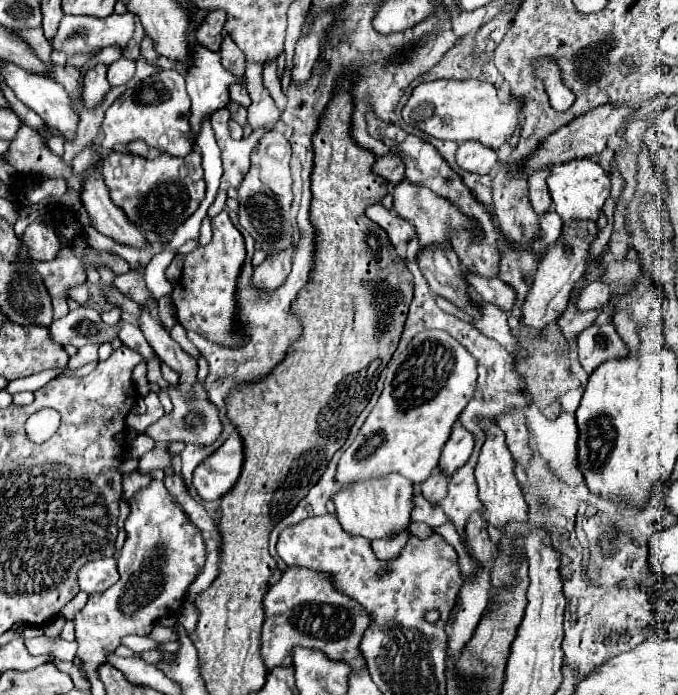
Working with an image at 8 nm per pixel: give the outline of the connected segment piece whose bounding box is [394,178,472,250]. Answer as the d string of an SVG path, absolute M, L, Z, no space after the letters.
M406 178L394 186L394 210L416 228L420 246L432 246L436 242L442 242L448 250L452 250L452 246L448 242L448 232L450 230L458 230L458 228L470 228L472 226L472 220L466 218L448 200L436 196L432 190L426 190L422 186L414 186Z

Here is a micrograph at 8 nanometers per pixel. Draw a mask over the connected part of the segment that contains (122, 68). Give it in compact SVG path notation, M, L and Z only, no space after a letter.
M122 56L120 60L116 60L116 62L112 62L108 66L108 82L112 86L122 86L122 84L126 84L134 76L134 70L136 70L134 62Z

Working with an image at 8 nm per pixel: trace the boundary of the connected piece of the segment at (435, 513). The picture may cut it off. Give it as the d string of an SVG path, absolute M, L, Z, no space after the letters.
M420 492L418 494L414 494L414 498L412 498L412 504L414 504L414 508L412 508L412 520L414 522L426 522L430 528L436 528L436 526L440 526L440 524L444 524L444 522L450 522L448 518L446 518L446 514L442 512L442 508L438 508L436 504L430 504Z

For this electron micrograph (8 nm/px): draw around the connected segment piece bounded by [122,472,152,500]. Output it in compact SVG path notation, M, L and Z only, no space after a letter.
M128 472L124 474L124 500L130 500L142 486L150 484L150 476L144 476L144 474L138 474L138 472Z

